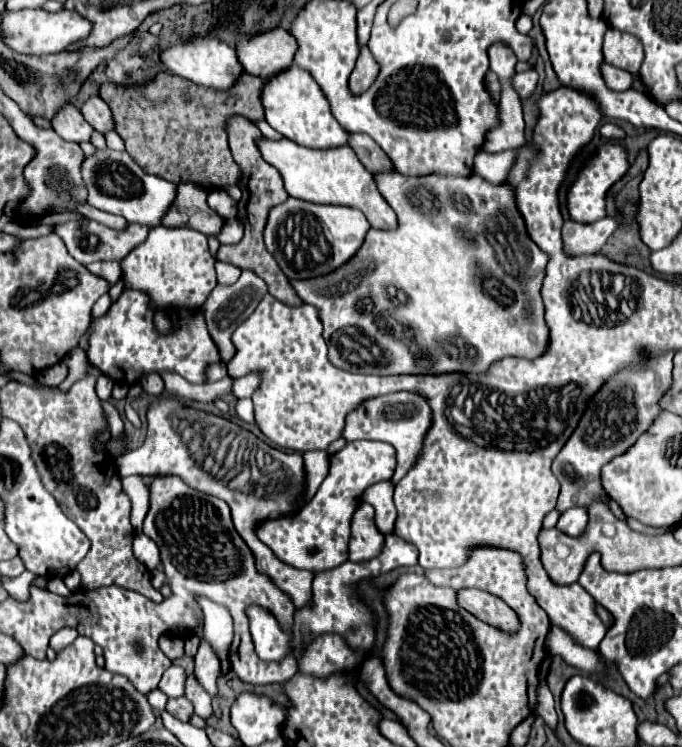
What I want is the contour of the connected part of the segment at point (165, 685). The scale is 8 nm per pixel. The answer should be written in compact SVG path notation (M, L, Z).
M170 666L160 684L158 684L158 690L164 692L168 698L178 698L178 696L184 696L184 680L186 680L186 674L180 666Z

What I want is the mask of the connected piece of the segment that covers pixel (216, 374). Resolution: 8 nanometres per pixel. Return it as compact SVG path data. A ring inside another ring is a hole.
M216 362L206 368L206 384L218 382L222 378L226 378L226 362Z

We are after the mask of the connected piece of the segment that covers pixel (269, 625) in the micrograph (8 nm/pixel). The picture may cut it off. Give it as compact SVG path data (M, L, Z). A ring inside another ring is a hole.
M258 606L248 608L248 618L258 656L262 660L282 660L290 652L290 636L280 630L276 618Z

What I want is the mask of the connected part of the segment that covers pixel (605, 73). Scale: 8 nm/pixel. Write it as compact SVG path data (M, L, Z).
M602 62L600 72L602 72L602 78L604 78L604 82L606 82L606 86L608 86L610 90L628 90L628 88L630 88L632 78L630 78L630 74L626 74L624 70L616 70L614 66Z

